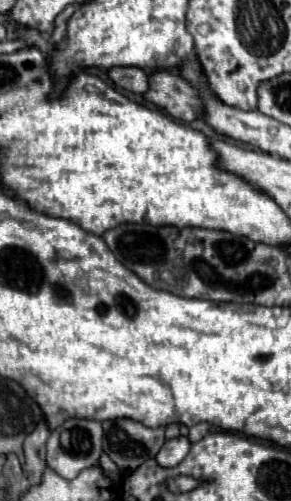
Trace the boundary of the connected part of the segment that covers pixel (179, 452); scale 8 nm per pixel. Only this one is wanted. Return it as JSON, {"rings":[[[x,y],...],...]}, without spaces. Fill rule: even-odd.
{"rings":[[[176,437],[164,443],[160,453],[156,455],[156,461],[160,467],[176,467],[190,451],[190,441],[186,437]]]}

